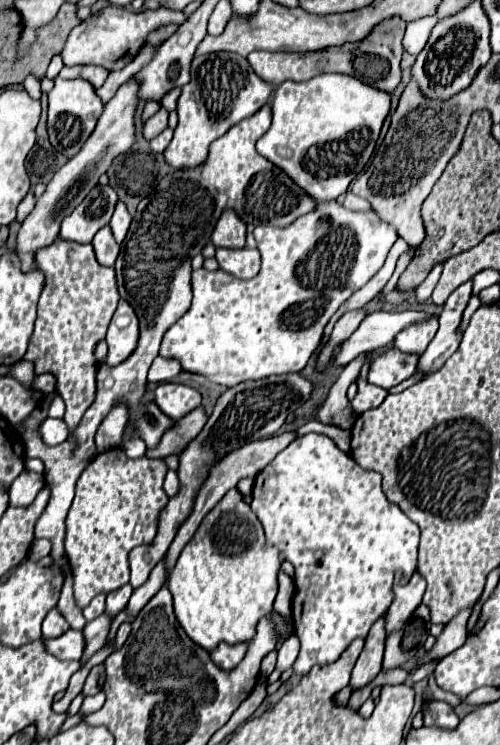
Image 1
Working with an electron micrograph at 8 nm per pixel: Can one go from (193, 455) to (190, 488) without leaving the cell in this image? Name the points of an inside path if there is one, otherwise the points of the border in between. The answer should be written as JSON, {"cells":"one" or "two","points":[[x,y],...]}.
{"cells":"one","points":[[197,470]]}

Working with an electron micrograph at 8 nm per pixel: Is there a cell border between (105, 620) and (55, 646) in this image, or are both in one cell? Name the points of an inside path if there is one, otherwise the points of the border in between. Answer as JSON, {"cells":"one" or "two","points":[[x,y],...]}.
{"cells":"two","points":[[80,661],[84,655],[84,646],[86,646],[83,630]]}

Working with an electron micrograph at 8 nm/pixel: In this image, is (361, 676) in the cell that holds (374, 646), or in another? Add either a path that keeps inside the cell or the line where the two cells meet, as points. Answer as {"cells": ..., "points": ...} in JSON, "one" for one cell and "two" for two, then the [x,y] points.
{"cells":"one","points":[[371,662]]}

